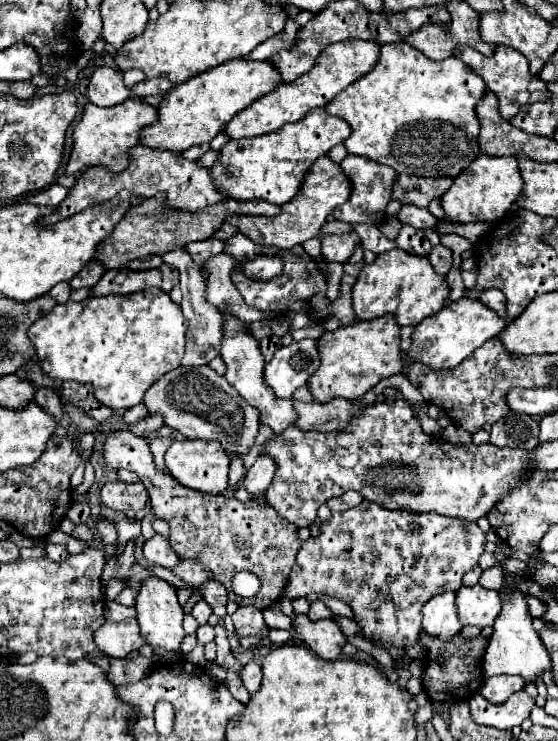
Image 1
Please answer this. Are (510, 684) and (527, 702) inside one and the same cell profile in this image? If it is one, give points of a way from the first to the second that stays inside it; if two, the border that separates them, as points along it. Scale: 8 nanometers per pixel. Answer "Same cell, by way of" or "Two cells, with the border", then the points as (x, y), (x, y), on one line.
Two cells, with the border (478, 692), (481, 693), (490, 703), (500, 704), (507, 702), (507, 700), (511, 698), (513, 694), (516, 694), (518, 691), (524, 689)

